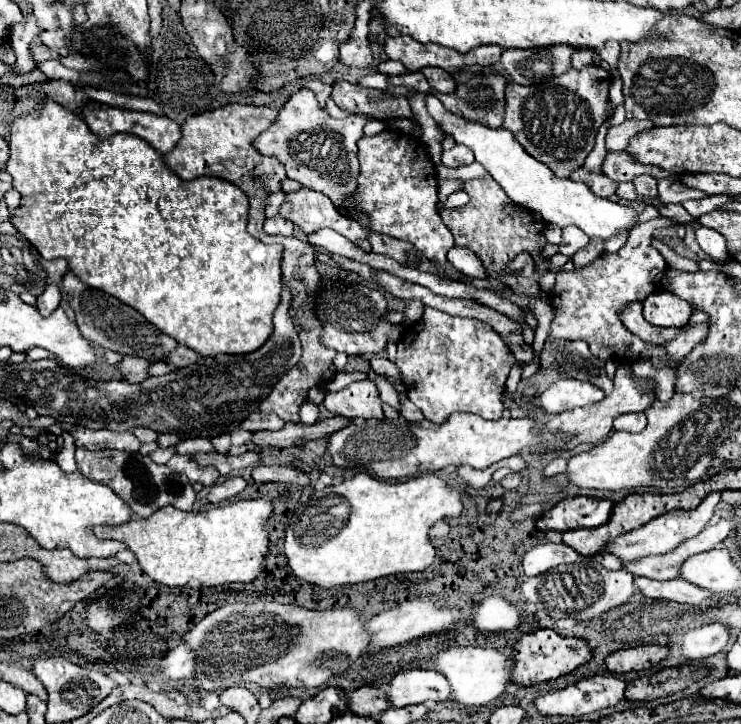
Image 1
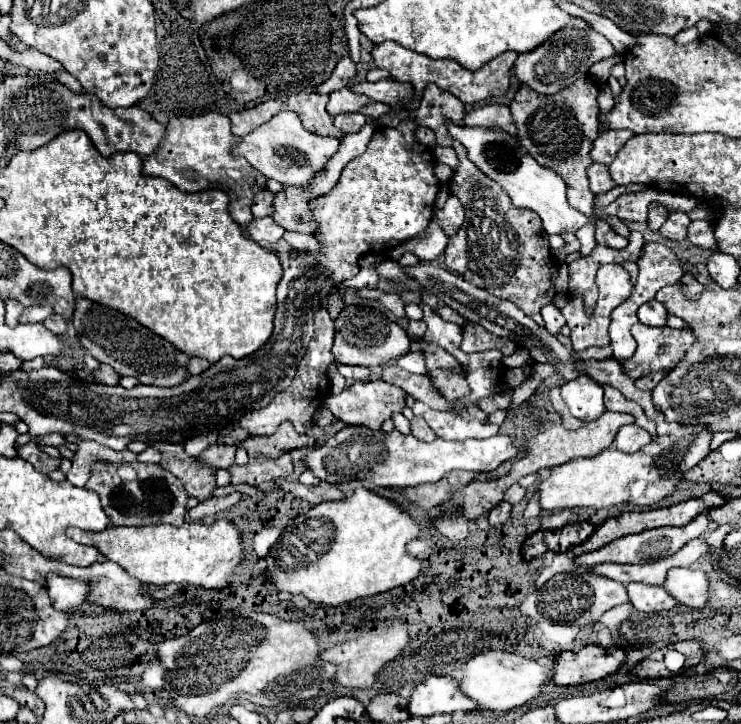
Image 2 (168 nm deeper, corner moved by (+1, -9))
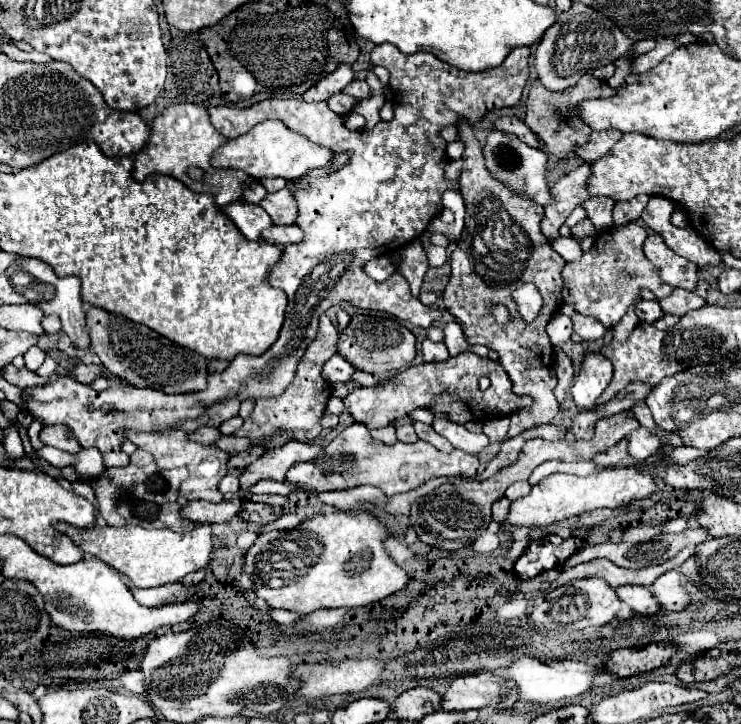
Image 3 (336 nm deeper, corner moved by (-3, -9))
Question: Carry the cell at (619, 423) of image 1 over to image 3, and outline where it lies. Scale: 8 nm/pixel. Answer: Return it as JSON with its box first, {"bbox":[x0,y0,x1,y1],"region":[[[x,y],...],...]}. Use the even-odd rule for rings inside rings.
{"bbox":[629,426,663,462],"region":[[[643,426],[633,430],[631,436],[629,436],[629,454],[637,462],[643,462],[651,456],[657,456],[657,452],[661,452],[661,446],[663,446],[661,440]]]}

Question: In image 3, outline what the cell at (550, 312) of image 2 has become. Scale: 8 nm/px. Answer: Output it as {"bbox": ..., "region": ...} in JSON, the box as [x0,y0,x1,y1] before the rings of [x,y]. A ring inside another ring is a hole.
{"bbox":[547,314,573,348],"region":[[[557,314],[549,324],[547,324],[547,334],[551,338],[551,344],[555,348],[561,348],[573,334],[573,322],[565,314]]]}

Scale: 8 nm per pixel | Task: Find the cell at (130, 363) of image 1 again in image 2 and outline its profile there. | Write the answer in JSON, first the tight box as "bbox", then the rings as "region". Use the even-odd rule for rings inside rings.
{"bbox":[93,364,121,386],"region":[[[101,364],[93,374],[101,384],[107,384],[107,386],[117,386],[119,378],[121,378],[111,366],[105,366],[105,364]]]}

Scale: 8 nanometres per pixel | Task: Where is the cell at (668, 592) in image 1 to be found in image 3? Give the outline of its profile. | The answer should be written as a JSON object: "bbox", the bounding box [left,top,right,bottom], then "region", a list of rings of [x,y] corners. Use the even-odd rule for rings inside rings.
{"bbox":[615,586,659,614],"region":[[[621,586],[615,590],[619,600],[623,600],[633,612],[637,614],[655,614],[659,610],[657,600],[653,600],[653,594],[645,586]]]}

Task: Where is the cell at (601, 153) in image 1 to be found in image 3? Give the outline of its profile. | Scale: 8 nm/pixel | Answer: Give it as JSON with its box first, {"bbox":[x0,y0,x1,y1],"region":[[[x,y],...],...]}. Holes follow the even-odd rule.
{"bbox":[607,54,633,88],"region":[[[629,54],[621,56],[621,60],[615,62],[615,74],[607,80],[607,84],[611,84],[611,88],[619,88],[619,84],[625,84],[625,78],[631,74],[631,64],[633,58]]]}

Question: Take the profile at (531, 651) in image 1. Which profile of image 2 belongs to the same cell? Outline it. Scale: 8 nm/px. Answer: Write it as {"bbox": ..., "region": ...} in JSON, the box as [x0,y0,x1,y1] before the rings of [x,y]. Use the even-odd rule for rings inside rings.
{"bbox":[551,646,625,686],"region":[[[585,646],[579,652],[561,652],[553,658],[551,672],[553,684],[577,686],[593,680],[601,680],[613,674],[625,662],[621,648]]]}

